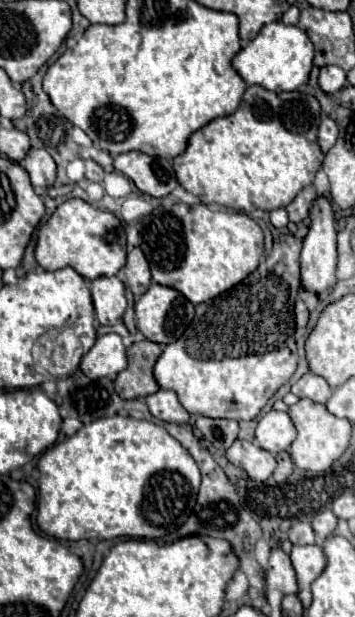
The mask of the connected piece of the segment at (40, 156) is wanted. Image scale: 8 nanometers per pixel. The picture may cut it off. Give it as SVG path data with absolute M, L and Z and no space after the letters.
M30 149L20 165L28 171L34 187L50 187L56 179L56 163L46 149Z

